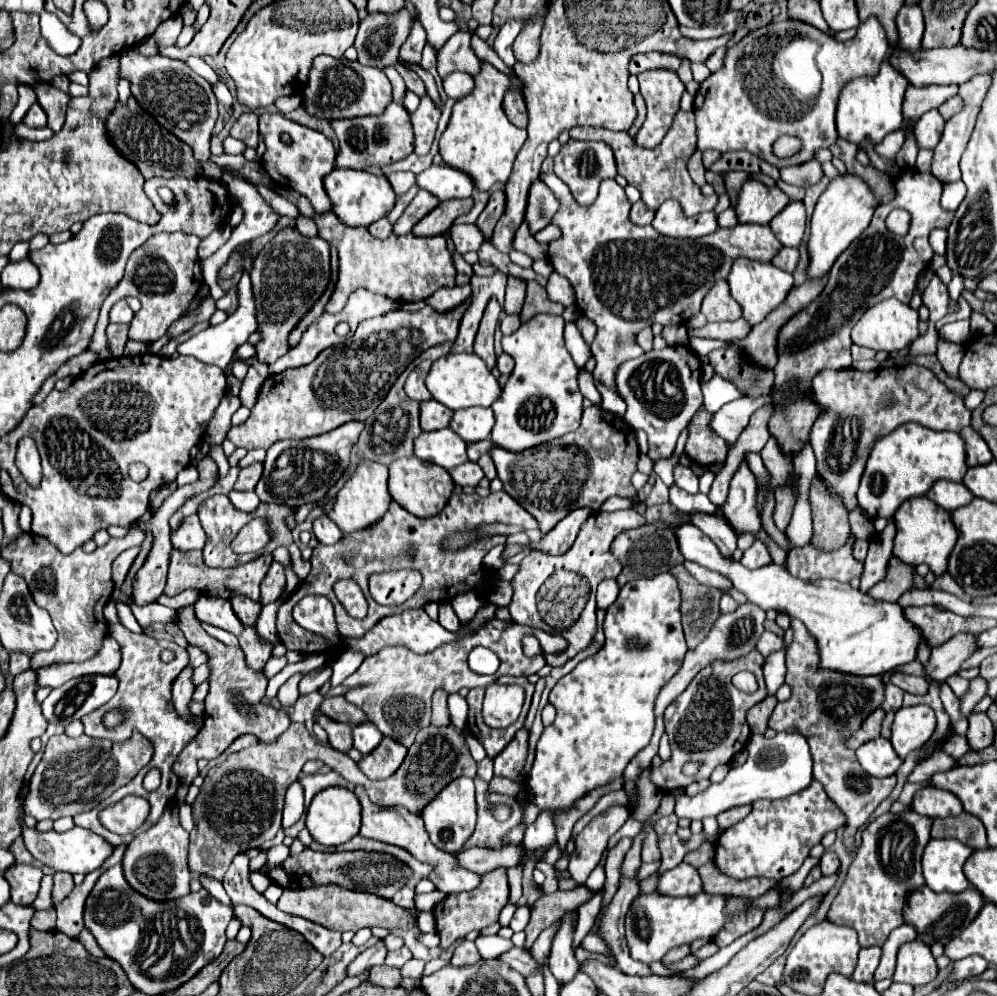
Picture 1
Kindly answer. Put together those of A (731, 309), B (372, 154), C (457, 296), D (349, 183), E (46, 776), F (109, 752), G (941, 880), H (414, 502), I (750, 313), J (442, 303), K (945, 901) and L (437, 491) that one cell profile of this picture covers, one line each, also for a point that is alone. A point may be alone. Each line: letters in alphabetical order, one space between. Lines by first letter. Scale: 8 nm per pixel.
A
B
C J
D
E F
G
H L
I
K

